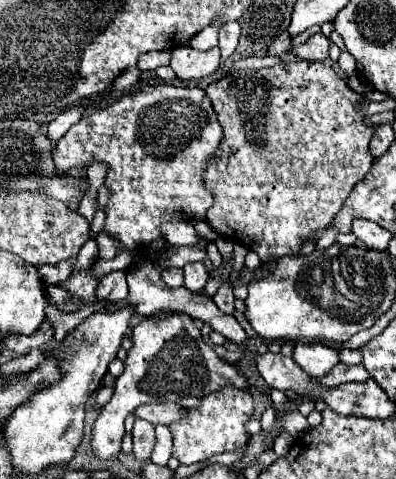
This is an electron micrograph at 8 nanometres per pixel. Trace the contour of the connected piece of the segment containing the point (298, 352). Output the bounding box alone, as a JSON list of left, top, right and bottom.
[293,342,339,378]

